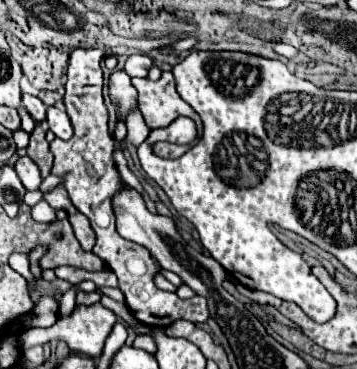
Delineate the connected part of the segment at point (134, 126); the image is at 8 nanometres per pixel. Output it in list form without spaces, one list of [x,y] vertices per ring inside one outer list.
[[[138,110],[128,114],[126,126],[128,126],[128,134],[126,134],[128,144],[142,144],[144,138],[148,138],[148,134],[150,134],[150,128],[144,124],[144,118]]]

